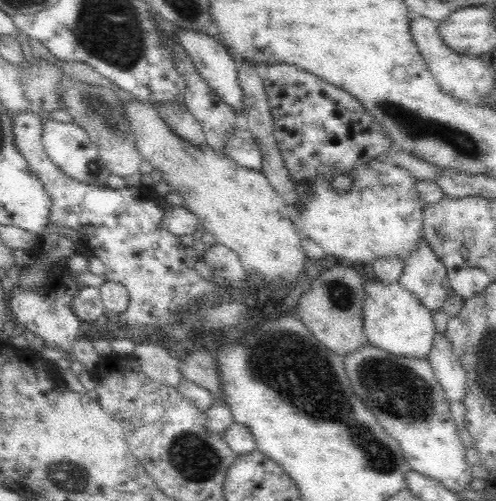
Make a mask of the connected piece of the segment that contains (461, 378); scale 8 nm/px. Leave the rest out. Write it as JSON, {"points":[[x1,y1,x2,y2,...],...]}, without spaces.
{"points":[[435,334,427,360,433,368,438,384,444,389,447,400,464,399,467,390,467,374,447,336]]}

